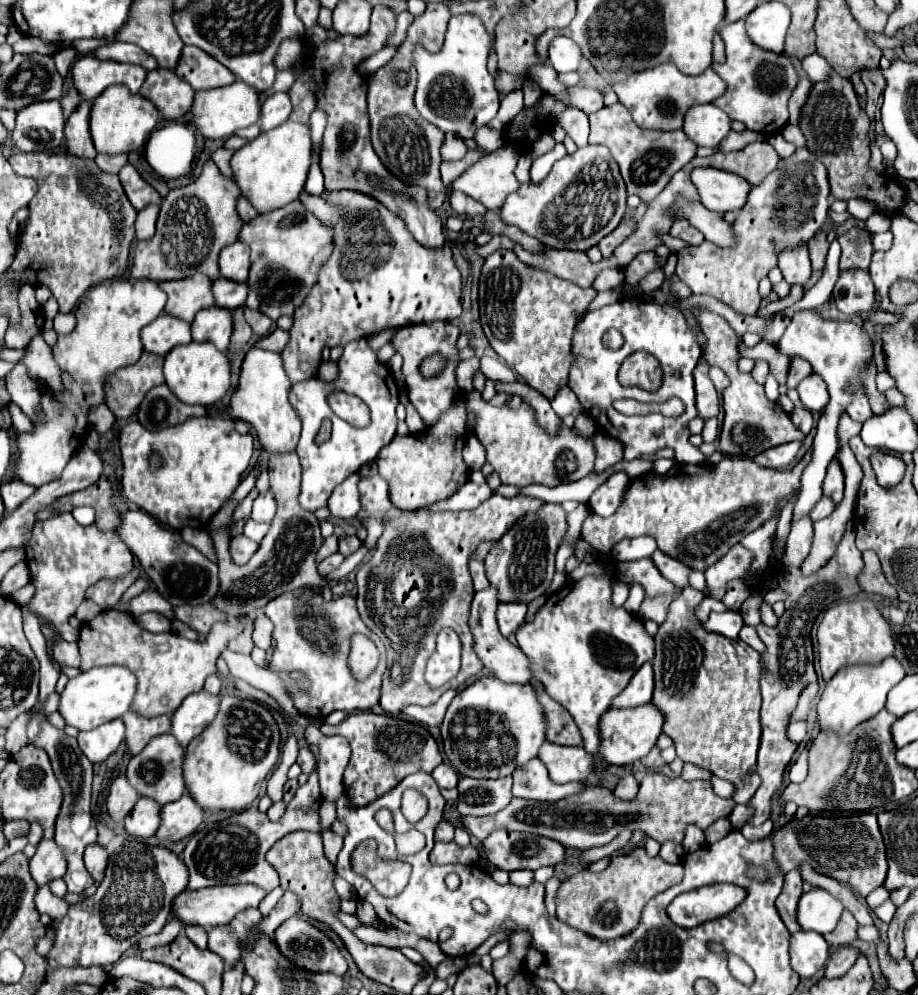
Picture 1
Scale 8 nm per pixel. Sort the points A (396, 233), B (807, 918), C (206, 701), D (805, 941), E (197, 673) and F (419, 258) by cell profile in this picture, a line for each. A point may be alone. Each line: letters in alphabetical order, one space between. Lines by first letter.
A F
B
C
D
E

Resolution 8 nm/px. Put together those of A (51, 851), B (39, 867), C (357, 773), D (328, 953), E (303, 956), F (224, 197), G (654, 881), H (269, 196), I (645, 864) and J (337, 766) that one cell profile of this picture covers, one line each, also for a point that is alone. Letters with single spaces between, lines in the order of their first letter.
A B
C
D E
F
G I
H
J

